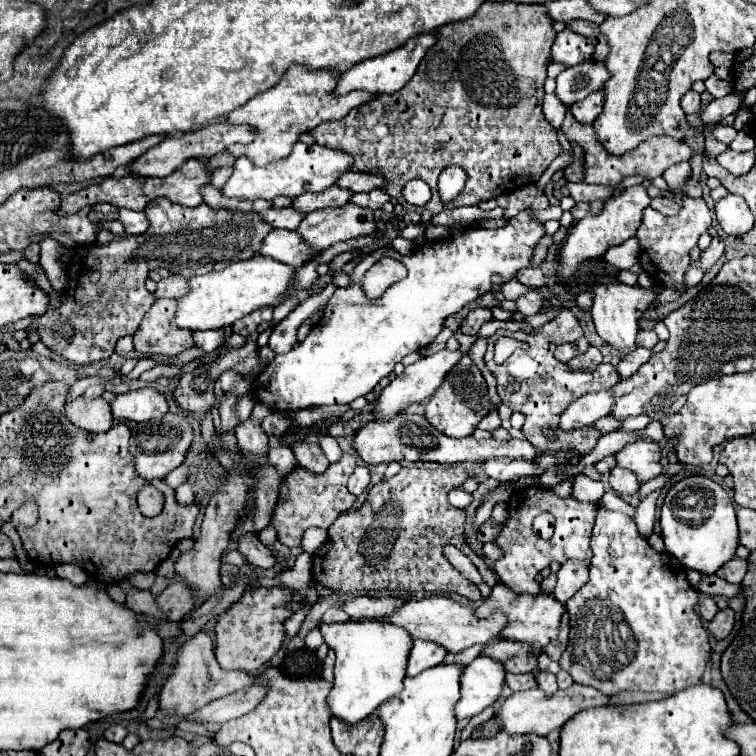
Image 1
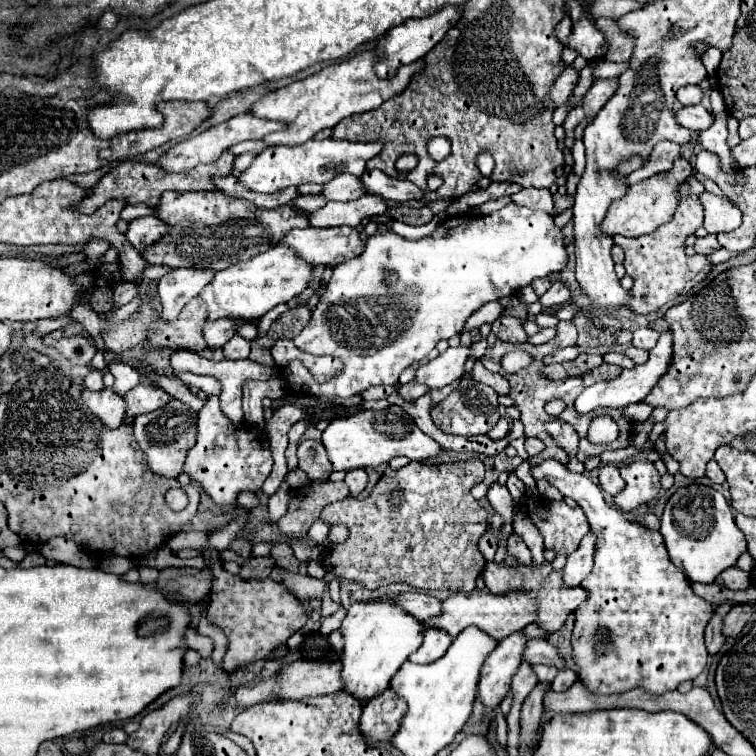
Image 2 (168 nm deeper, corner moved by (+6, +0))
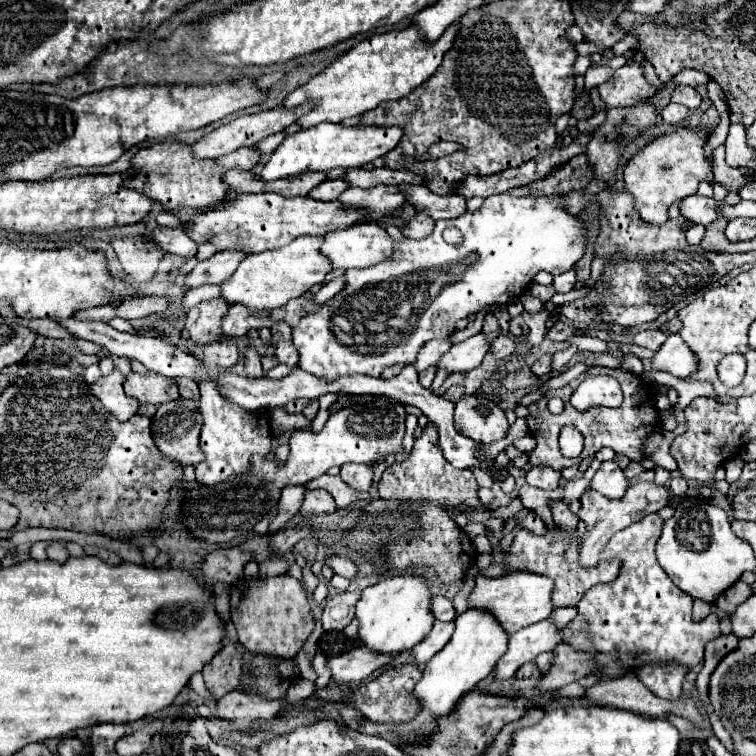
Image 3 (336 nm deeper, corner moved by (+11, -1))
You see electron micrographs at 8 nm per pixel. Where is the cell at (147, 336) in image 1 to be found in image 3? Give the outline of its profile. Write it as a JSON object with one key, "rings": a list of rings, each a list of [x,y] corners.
{"rings":[[[215,298],[197,304],[187,312],[185,334],[193,344],[211,344],[221,338],[221,316],[225,316],[229,304]]]}

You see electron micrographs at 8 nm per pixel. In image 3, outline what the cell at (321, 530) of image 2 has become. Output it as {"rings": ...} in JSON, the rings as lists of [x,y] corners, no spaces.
{"rings":[[[345,464],[339,476],[357,492],[367,492],[373,484],[373,468],[369,464]]]}

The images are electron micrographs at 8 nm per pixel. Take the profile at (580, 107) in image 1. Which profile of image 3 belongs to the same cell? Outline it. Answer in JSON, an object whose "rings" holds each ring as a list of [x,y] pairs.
{"rings":[[[627,62],[613,74],[611,80],[599,86],[599,92],[607,108],[625,108],[653,98],[657,88],[645,78],[641,62]]]}

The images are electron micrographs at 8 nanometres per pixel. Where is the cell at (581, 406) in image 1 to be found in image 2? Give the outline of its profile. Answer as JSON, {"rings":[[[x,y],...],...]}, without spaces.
{"rings":[[[660,333],[660,339],[658,339],[656,347],[650,351],[650,359],[644,365],[638,365],[636,369],[630,369],[630,371],[624,369],[612,381],[600,381],[600,383],[594,383],[594,385],[586,387],[574,403],[576,411],[580,415],[586,415],[586,413],[596,411],[596,409],[622,409],[630,403],[640,403],[650,393],[650,389],[656,385],[656,381],[666,373],[670,357],[672,357],[672,335],[670,333]]]}

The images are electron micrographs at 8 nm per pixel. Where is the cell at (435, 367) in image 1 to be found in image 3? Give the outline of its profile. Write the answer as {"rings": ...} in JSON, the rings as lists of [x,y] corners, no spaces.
{"rings":[[[475,334],[463,342],[451,346],[451,350],[439,360],[437,368],[447,368],[449,372],[467,372],[477,368],[489,350],[489,340],[485,334]]]}

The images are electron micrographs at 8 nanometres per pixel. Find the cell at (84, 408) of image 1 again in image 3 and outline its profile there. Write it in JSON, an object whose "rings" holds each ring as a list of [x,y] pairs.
{"rings":[[[117,368],[109,376],[101,376],[91,386],[91,390],[103,402],[103,406],[113,416],[117,416],[121,422],[129,420],[139,408],[139,404],[131,396],[125,396],[125,392],[123,392],[123,374]]]}

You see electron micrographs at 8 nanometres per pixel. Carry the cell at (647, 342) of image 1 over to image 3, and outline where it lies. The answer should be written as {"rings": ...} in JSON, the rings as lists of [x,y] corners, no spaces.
{"rings":[[[643,330],[635,336],[635,344],[649,348],[649,350],[657,350],[661,348],[661,344],[667,340],[667,336],[661,330]]]}

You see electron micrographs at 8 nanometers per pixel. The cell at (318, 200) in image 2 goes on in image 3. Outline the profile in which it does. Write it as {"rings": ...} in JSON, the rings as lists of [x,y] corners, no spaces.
{"rings":[[[337,178],[337,180],[325,180],[323,184],[319,184],[309,196],[313,196],[315,200],[337,200],[337,196],[341,196],[341,192],[345,192],[349,188],[349,184],[345,184],[345,180]]]}

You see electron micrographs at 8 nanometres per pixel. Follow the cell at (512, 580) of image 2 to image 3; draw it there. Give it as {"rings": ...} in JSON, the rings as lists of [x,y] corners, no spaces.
{"rings":[[[579,520],[577,530],[573,534],[567,534],[563,528],[553,526],[547,528],[545,536],[537,536],[529,530],[519,530],[515,534],[515,542],[505,556],[505,566],[511,570],[527,570],[543,576],[555,578],[555,590],[553,590],[553,604],[559,606],[575,606],[583,594],[593,588],[595,584],[605,584],[617,578],[617,572],[621,570],[621,560],[607,560],[603,564],[597,564],[593,568],[581,568],[577,564],[577,544],[581,544],[581,536],[585,534],[585,522]]]}

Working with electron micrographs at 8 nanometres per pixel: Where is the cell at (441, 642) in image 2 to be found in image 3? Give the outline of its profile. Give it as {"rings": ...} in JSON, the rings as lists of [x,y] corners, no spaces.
{"rings":[[[435,622],[433,630],[411,650],[415,660],[417,660],[417,664],[429,662],[449,642],[453,630],[455,630],[453,622]]]}

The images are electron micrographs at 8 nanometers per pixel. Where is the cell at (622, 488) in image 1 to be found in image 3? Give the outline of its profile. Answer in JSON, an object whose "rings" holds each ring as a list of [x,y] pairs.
{"rings":[[[601,462],[599,470],[595,472],[593,480],[591,480],[591,488],[601,492],[607,498],[621,498],[627,488],[629,488],[629,480],[625,478],[623,470],[617,466],[617,462]]]}

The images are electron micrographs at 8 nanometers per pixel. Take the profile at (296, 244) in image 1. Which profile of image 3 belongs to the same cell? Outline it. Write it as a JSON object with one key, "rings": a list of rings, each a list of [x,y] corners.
{"rings":[[[355,224],[349,230],[337,230],[323,236],[321,252],[333,262],[335,268],[369,268],[393,254],[393,240],[387,230],[377,224]]]}

